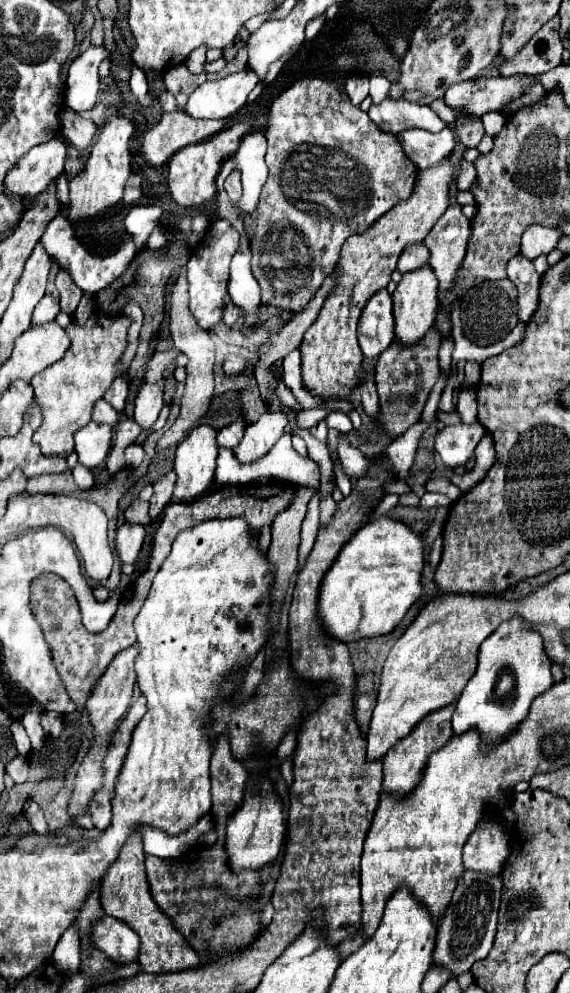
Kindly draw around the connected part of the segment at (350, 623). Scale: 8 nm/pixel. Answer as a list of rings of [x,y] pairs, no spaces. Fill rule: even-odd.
[[[391,517],[369,521],[345,543],[321,583],[319,617],[327,633],[343,643],[389,635],[423,593],[423,565],[423,541],[409,525]]]

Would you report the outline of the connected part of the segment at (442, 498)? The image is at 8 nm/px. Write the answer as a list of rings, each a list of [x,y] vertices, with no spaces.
[[[426,492],[424,496],[422,496],[419,507],[422,510],[429,510],[432,507],[449,507],[451,505],[451,500],[443,494],[440,493],[431,493]]]

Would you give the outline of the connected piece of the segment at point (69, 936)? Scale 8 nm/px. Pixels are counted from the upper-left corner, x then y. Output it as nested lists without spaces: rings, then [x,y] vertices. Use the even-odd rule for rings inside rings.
[[[73,921],[67,931],[61,935],[55,951],[53,961],[59,971],[63,971],[67,977],[79,973],[81,965],[81,941],[79,941],[79,923]]]

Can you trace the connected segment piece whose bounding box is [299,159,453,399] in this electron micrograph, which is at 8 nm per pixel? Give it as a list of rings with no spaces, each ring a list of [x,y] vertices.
[[[443,159],[435,167],[429,167],[419,173],[415,189],[407,201],[401,201],[393,211],[385,213],[385,217],[377,219],[373,227],[365,233],[357,233],[349,237],[341,247],[341,257],[337,261],[337,281],[327,295],[319,317],[307,329],[301,343],[301,369],[303,379],[309,391],[321,395],[323,399],[347,397],[359,379],[359,369],[363,363],[361,347],[357,341],[357,321],[371,299],[373,291],[387,287],[391,281],[391,273],[397,267],[397,259],[407,245],[421,243],[425,235],[433,229],[437,219],[449,207],[449,181],[453,177],[453,167],[449,159]]]

